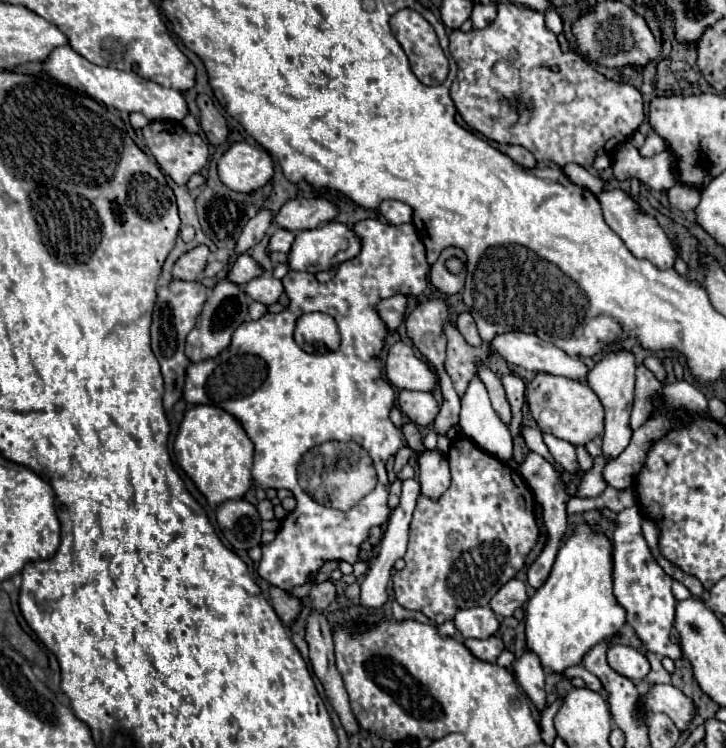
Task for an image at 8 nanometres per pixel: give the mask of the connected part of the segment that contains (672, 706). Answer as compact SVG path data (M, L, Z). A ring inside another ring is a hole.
M649 684L645 690L647 708L651 712L667 714L679 730L685 730L695 714L693 702L673 684Z

